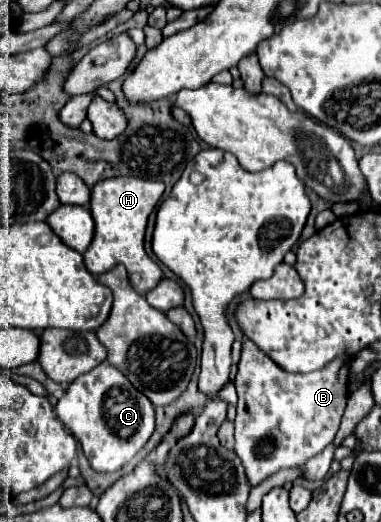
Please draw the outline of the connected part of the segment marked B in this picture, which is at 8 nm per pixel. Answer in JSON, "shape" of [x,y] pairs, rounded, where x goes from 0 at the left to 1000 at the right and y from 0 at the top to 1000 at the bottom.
{"shape":[[[656,649],[635,657],[635,684],[619,715],[619,826],[614,868],[630,875],[656,933],[682,929],[735,898],[803,887],[871,849],[913,764],[924,684],[882,684],[835,711],[761,715],[719,695]]]}

